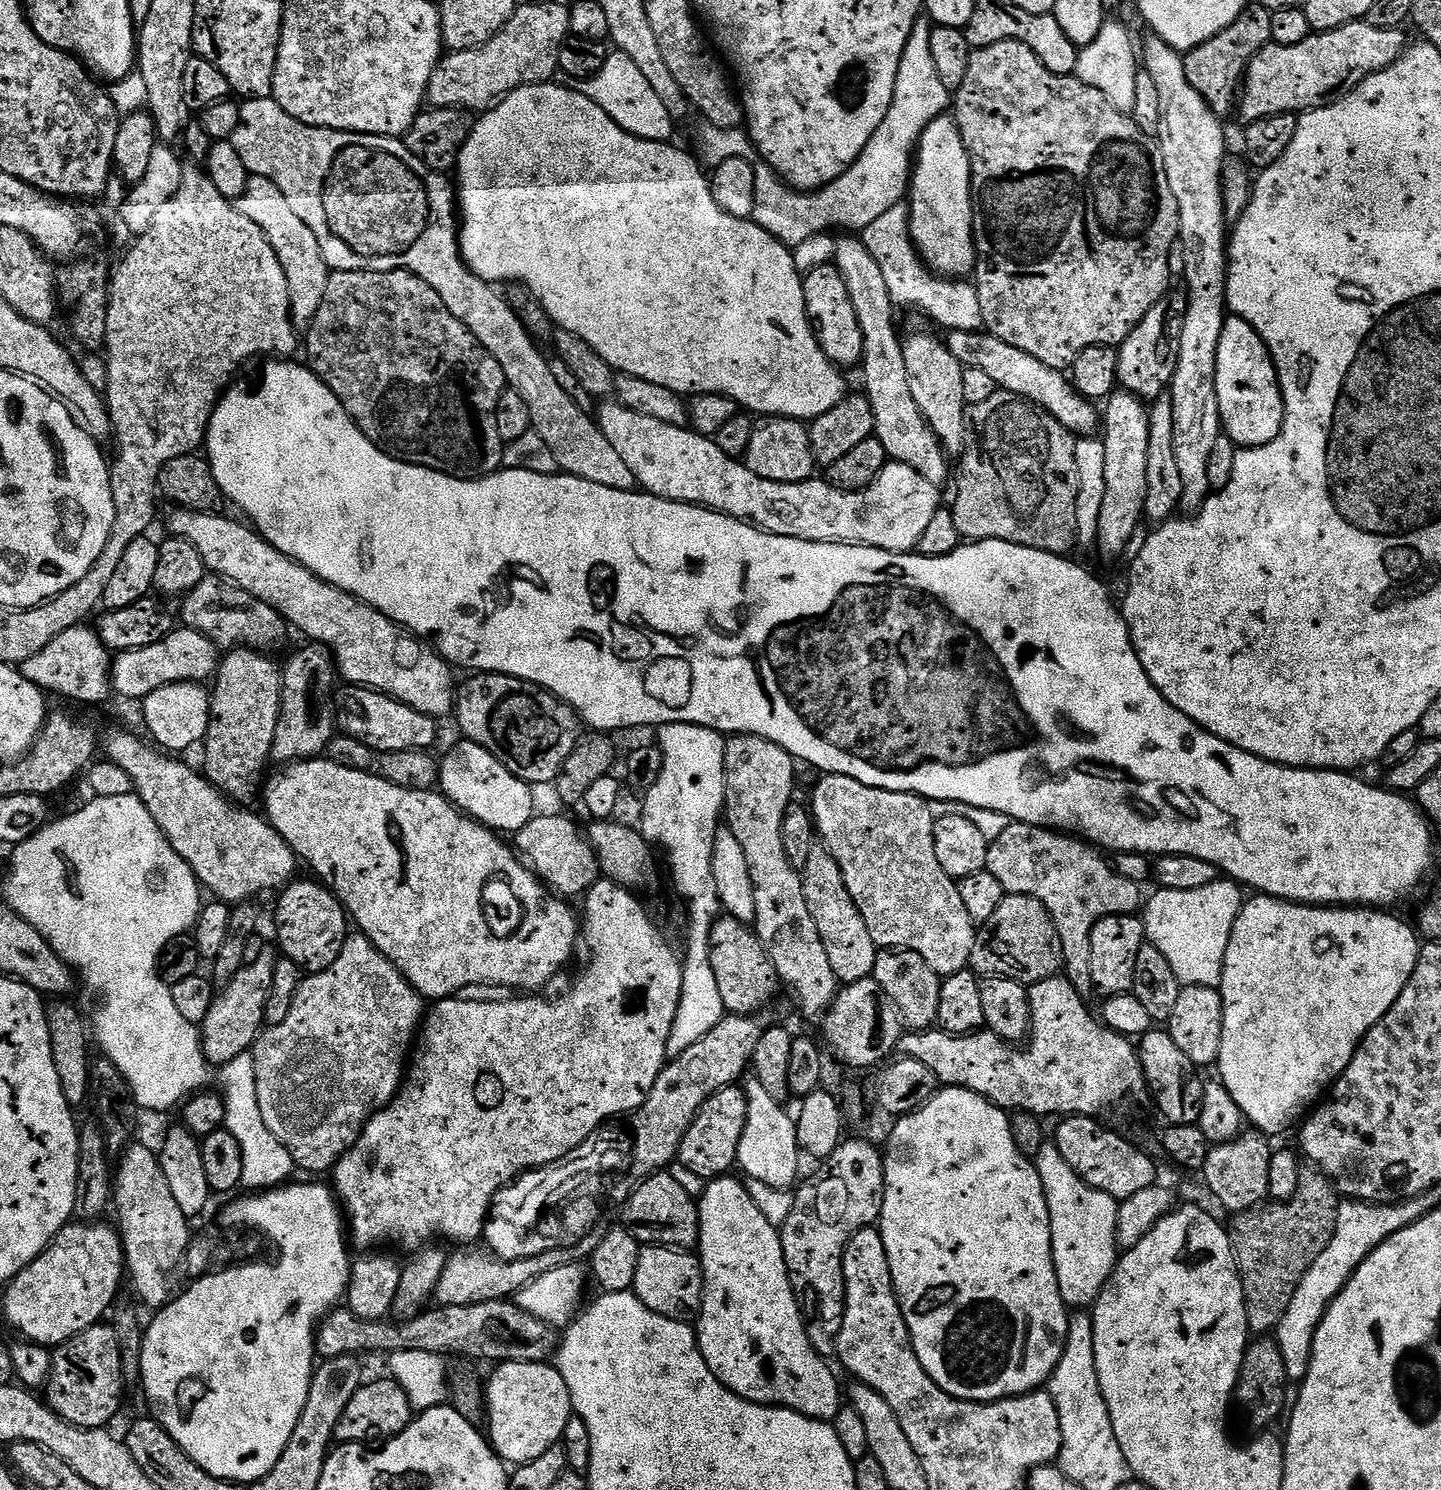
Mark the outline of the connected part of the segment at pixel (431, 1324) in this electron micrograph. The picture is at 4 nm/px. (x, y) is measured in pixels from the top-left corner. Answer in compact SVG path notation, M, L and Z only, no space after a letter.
M511 1299L494 1302L478 1302L474 1306L432 1306L415 1316L413 1320L391 1322L387 1319L366 1321L355 1314L347 1306L337 1306L320 1321L316 1330L316 1354L321 1361L343 1356L356 1356L360 1352L401 1352L402 1350L422 1350L435 1356L445 1358L467 1358L469 1361L492 1360L491 1362L530 1362L543 1364L551 1361L558 1347L558 1332L552 1325L542 1322L542 1318L534 1318L534 1314L526 1314Z

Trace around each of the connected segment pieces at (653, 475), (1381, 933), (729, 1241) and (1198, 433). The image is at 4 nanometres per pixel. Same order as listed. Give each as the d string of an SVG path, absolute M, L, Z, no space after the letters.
M619 402L601 403L598 408L598 423L602 434L606 434L606 442L610 442L610 446L614 446L614 450L622 457L622 462L626 462L626 466L630 466L630 474L636 476L637 485L643 491L648 492L651 496L657 496L663 500L673 500L679 504L698 504L701 508L710 509L711 512L721 512L727 516L732 516L736 520L742 520L746 524L754 524L758 528L763 528L766 532L773 532L775 536L789 536L790 538L809 540L819 544L864 544L868 548L881 548L887 552L912 552L918 546L930 518L934 518L934 514L942 506L942 500L940 500L941 489L928 482L918 470L900 463L889 462L885 464L878 474L878 478L864 491L843 492L828 483L827 479L824 478L804 480L800 484L783 484L782 482L770 482L766 478L758 478L758 474L750 471L737 457L722 454L722 450L718 450L715 439L699 436L698 433L692 431L691 427L670 426L666 422L658 422L658 418L646 418L646 414L634 414L634 410L624 408Z
M1256 894L1253 897L1253 900L1252 897L1245 899L1241 906L1230 934L1230 946L1226 946L1224 969L1218 989L1224 1007L1222 1040L1221 1045L1218 1046L1215 1067L1220 1068L1219 1083L1224 1084L1226 1090L1230 1092L1230 1098L1238 1102L1238 1110L1242 1110L1245 1121L1255 1131L1263 1132L1269 1138L1275 1138L1282 1135L1292 1123L1295 1125L1335 1085L1336 1079L1344 1073L1346 1066L1350 1066L1350 1058L1354 1058L1356 1047L1359 1046L1364 1035L1384 1017L1386 1010L1390 1010L1394 1002L1398 1002L1398 994L1406 990L1406 982L1410 982L1410 974L1414 974L1422 940L1413 925L1411 928L1406 921L1391 916L1391 911L1388 910L1377 910L1371 906L1297 904L1290 900L1279 900L1263 894Z
M725 1174L707 1181L704 1185L704 1193L698 1197L700 1213L698 1259L700 1261L700 1271L704 1273L704 1295L694 1327L696 1341L702 1350L702 1358L706 1362L706 1366L714 1374L714 1378L718 1378L718 1382L722 1382L722 1386L726 1386L731 1392L738 1394L744 1400L749 1400L755 1404L771 1404L777 1408L789 1408L803 1416L830 1422L839 1414L842 1407L842 1384L840 1388L835 1374L832 1373L831 1366L828 1365L831 1363L825 1357L819 1356L814 1350L814 1346L810 1346L810 1338L806 1334L806 1326L804 1325L804 1314L800 1311L800 1304L796 1301L796 1295L790 1286L790 1274L786 1270L786 1258L782 1254L779 1228L770 1226L770 1222L766 1222L766 1217L762 1215L762 1210L758 1210L758 1205L755 1204L754 1198L750 1198L750 1194L744 1185L744 1180L740 1178L735 1180L734 1177L735 1175Z
M1149 35L1142 48L1142 68L1149 72L1158 86L1159 105L1161 107L1161 126L1158 135L1160 153L1166 166L1166 178L1170 181L1170 190L1178 202L1180 215L1180 241L1186 261L1186 270L1182 277L1185 284L1188 305L1182 322L1182 342L1178 348L1178 366L1170 385L1170 395L1174 406L1174 459L1178 462L1178 471L1182 478L1181 509L1185 513L1195 513L1210 495L1211 484L1209 471L1206 470L1213 452L1214 442L1222 434L1220 411L1216 397L1216 371L1218 370L1218 338L1222 338L1222 326L1226 319L1226 297L1228 295L1228 241L1230 239L1230 221L1224 217L1220 175L1226 159L1224 153L1224 128L1221 117L1215 116L1210 106L1190 86L1186 79L1186 66L1181 53L1168 45L1165 40Z

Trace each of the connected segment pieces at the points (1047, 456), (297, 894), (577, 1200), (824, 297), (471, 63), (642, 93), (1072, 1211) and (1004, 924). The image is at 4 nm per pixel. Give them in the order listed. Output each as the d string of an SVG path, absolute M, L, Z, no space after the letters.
M997 390L994 398L969 407L967 431L968 439L959 457L960 489L956 501L950 504L958 534L968 542L1001 540L1055 556L1068 556L1078 540L1077 437L1044 408L1003 390Z
M315 879L299 880L279 893L276 936L280 939L279 951L305 973L311 974L334 966L334 958L342 954L342 946L350 935L350 917L331 888Z
M619 1123L601 1124L567 1160L557 1165L545 1165L521 1173L511 1184L500 1188L492 1199L483 1235L484 1242L489 1246L487 1249L494 1257L504 1261L517 1261L538 1256L549 1250L572 1247L585 1237L601 1217L600 1199L604 1196L604 1183L607 1182L608 1176L622 1171L623 1168L625 1171L632 1163L632 1133L627 1127L619 1128L616 1124Z
M831 262L810 270L803 281L808 321L826 358L841 370L852 368L855 364L857 367L864 358L862 326L858 324L858 314L854 310L854 302L850 302L850 290L846 290L842 274Z
M524 4L497 36L474 50L448 52L434 70L427 103L433 108L458 108L483 114L508 93L531 84L546 84L557 75L560 51L570 35L570 7L565 4Z
M609 51L606 66L602 66L602 70L598 70L598 74L594 74L589 80L575 81L574 87L577 92L590 98L590 102L602 106L602 110L606 110L606 114L610 114L610 118L614 118L614 122L622 126L622 130L643 140L668 142L673 139L674 121L666 106L662 106L662 98L658 98L658 93L650 87L650 82L646 82L642 70L638 70L638 65L626 58L626 54Z
M1045 1142L1034 1157L1038 1170L1038 1178L1042 1178L1042 1190L1046 1194L1046 1206L1050 1210L1050 1226L1052 1227L1052 1257L1058 1278L1058 1290L1069 1309L1091 1309L1105 1282L1116 1268L1118 1245L1116 1242L1116 1223L1120 1205L1110 1194L1102 1194L1102 1190L1094 1190L1070 1166L1066 1166L1066 1158L1058 1154L1055 1143Z
M1005 894L998 910L994 910L994 915L986 918L986 922L976 929L970 968L981 978L1012 980L1015 984L1031 986L1051 976L1061 975L1063 966L1062 941L1046 906L1036 901L1034 897Z

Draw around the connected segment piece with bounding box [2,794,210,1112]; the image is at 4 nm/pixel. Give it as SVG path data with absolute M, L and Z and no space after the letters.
M135 794L122 798L98 796L89 801L89 804L82 805L77 812L72 812L69 816L62 817L61 820L53 819L45 828L38 830L38 834L26 838L26 842L17 844L11 849L10 867L3 877L5 880L2 900L18 915L26 918L26 922L30 922L30 926L34 926L34 930L38 930L38 934L42 934L42 938L46 938L46 942L50 942L52 949L68 963L69 968L75 971L79 983L83 987L84 984L88 987L88 992L92 995L90 1024L93 1029L96 1027L95 1043L96 1040L100 1043L100 1048L104 1051L101 1053L110 1062L114 1062L116 1069L123 1074L124 1081L131 1088L132 1097L136 1099L137 1105L141 1109L149 1108L152 1112L164 1112L167 1108L174 1107L176 1103L179 1105L185 1098L201 1091L207 1085L204 1083L207 1082L208 1071L210 1071L210 1065L204 1056L204 1047L200 1045L200 1028L186 1022L186 1018L182 1018L182 1014L178 1014L178 1010L174 1006L171 987L160 977L160 955L166 942L170 942L170 938L175 936L185 935L195 925L196 917L200 915L202 885L186 861L176 853L174 846L170 846L170 842L162 834L158 822L154 822L154 818L150 818L150 810L146 810L146 806L141 802L139 796Z

